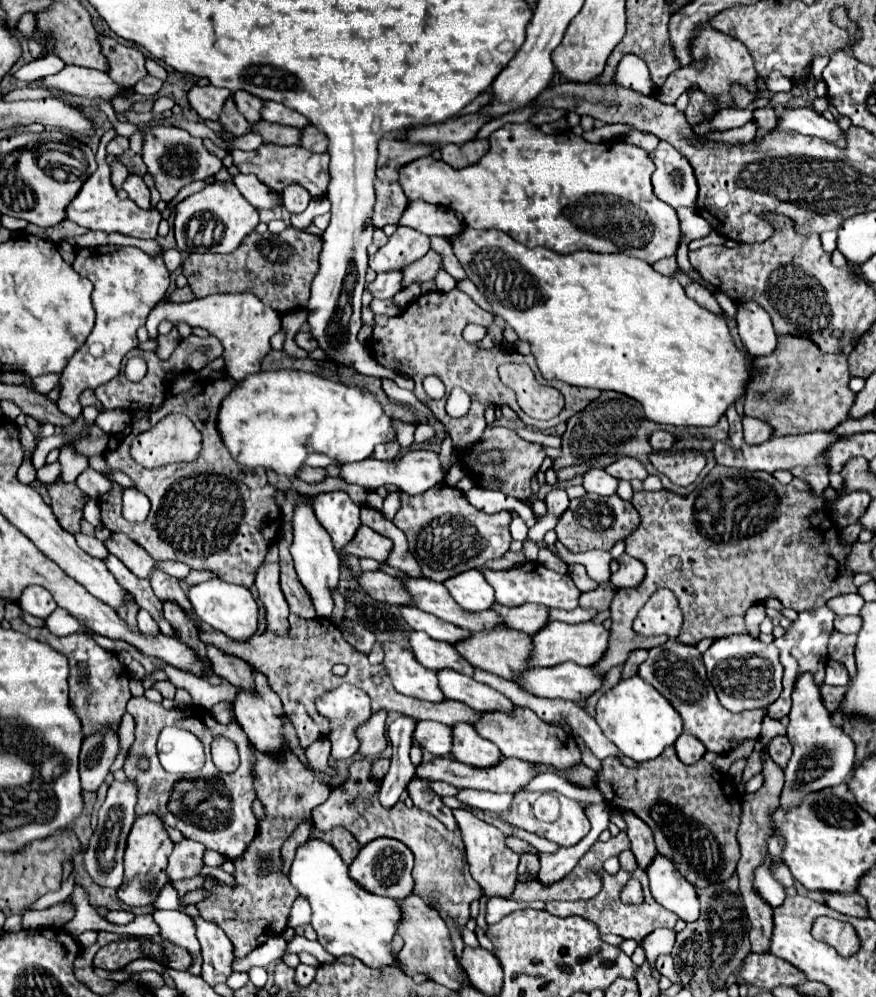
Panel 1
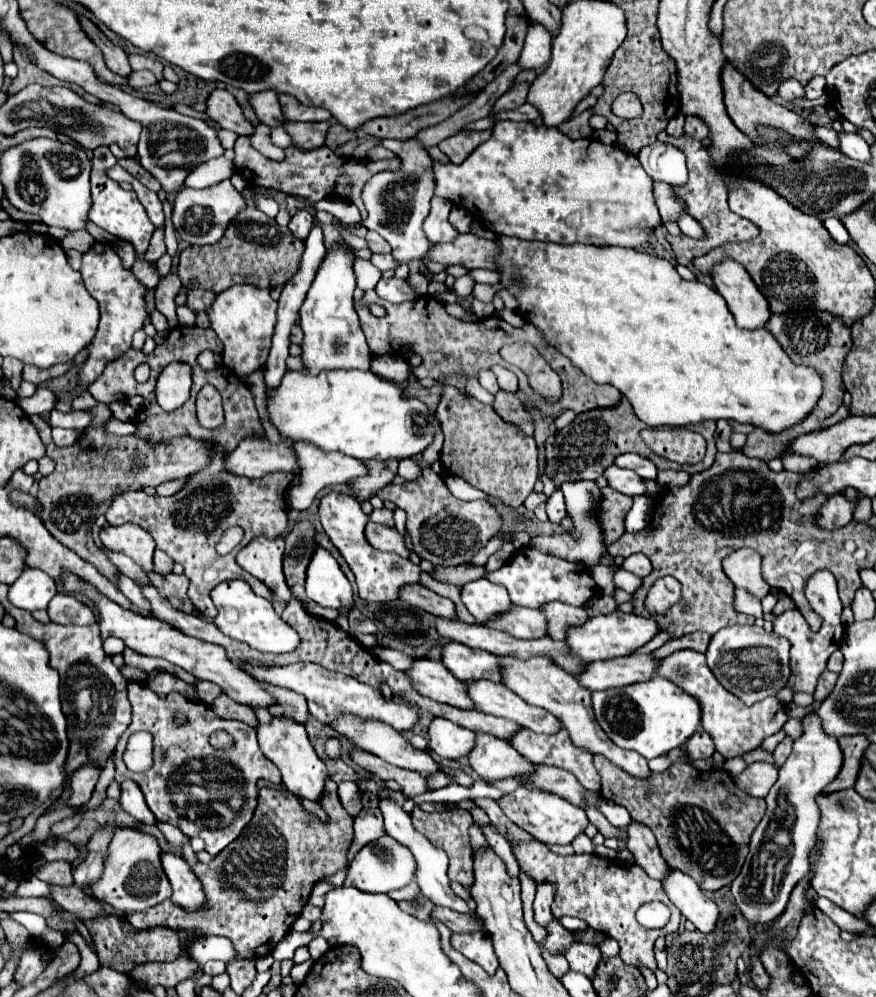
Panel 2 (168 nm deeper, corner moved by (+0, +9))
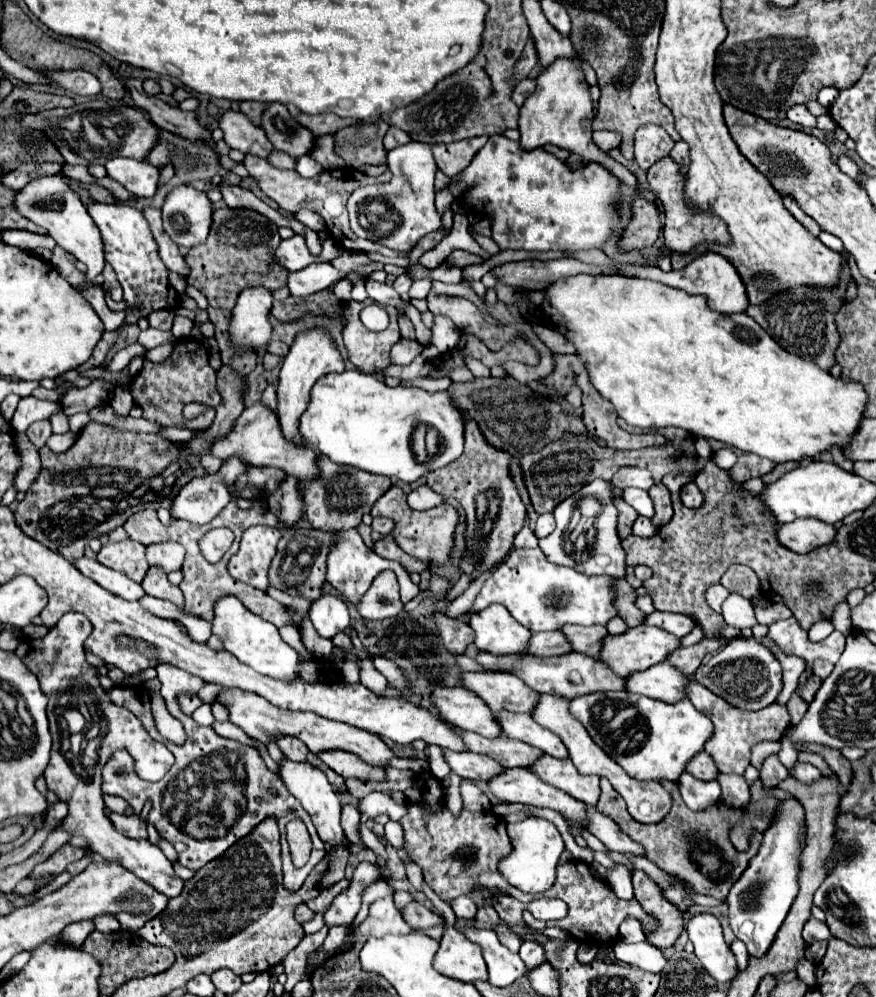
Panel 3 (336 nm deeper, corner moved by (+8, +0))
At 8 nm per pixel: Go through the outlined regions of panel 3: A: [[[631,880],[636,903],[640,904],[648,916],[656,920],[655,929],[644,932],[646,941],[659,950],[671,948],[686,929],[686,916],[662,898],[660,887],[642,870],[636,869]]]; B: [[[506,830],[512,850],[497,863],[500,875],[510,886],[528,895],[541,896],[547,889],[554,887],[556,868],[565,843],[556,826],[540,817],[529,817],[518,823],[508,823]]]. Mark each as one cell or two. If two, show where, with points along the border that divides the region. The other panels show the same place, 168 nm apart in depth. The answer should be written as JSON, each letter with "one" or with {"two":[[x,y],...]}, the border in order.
{"A":"one","B":"one"}

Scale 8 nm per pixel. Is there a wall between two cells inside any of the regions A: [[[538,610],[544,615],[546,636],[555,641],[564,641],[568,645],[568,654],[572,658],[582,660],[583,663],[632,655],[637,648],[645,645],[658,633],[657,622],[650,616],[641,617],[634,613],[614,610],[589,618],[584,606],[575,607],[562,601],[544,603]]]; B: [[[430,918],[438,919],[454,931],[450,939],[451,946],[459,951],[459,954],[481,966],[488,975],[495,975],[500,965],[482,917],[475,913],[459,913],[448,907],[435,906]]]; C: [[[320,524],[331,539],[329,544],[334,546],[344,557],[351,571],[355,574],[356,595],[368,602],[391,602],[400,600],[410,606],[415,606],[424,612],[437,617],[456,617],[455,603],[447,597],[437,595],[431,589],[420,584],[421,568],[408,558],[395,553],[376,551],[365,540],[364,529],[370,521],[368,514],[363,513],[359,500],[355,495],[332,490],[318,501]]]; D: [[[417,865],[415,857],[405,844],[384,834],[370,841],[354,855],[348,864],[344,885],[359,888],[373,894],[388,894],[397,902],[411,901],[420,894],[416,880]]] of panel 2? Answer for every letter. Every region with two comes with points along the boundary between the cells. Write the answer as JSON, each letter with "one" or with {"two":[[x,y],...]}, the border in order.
{"A":{"two":[[589,618],[582,623],[569,625],[565,629],[564,640]]},"B":{"two":[[485,931],[469,932],[454,932]]},"C":{"two":[[419,583],[410,582],[405,584],[397,593],[398,599]]},"D":{"two":[[414,881],[401,888],[392,890],[388,894]]}}

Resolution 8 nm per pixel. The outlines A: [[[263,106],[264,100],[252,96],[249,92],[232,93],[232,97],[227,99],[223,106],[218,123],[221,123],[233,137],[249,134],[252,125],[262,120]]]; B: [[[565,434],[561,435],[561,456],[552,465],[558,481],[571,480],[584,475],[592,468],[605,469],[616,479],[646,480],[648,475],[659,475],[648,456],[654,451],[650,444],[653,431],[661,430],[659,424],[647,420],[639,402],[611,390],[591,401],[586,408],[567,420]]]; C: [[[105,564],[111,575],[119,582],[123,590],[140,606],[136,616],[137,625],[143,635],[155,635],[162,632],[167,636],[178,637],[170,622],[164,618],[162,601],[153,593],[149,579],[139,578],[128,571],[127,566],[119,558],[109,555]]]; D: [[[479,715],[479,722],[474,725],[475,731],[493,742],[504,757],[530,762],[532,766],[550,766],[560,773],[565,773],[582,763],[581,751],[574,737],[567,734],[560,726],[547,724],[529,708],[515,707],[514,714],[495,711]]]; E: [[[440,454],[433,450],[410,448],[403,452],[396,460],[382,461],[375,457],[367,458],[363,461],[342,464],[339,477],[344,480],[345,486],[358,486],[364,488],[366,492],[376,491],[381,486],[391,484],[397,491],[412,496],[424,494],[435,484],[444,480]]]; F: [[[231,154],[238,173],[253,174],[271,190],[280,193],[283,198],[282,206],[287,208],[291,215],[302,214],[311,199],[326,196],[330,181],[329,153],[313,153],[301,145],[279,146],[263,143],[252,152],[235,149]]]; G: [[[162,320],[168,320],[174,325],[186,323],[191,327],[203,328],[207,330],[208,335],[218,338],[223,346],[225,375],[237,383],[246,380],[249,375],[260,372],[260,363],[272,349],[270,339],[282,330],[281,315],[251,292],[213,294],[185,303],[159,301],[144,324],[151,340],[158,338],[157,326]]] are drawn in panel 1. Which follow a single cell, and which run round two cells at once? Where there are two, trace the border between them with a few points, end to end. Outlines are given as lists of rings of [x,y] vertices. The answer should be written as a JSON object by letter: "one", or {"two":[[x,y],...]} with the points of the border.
{"A":{"two":[[232,97],[238,111],[251,125]]},"B":{"two":[[603,468],[619,457],[630,456],[636,459],[648,474]]},"C":{"two":[[140,608],[142,607],[151,616],[160,631]]},"D":"one","E":"one","F":{"two":[[281,193],[287,186],[298,184],[304,187],[312,198]]},"G":"one"}

